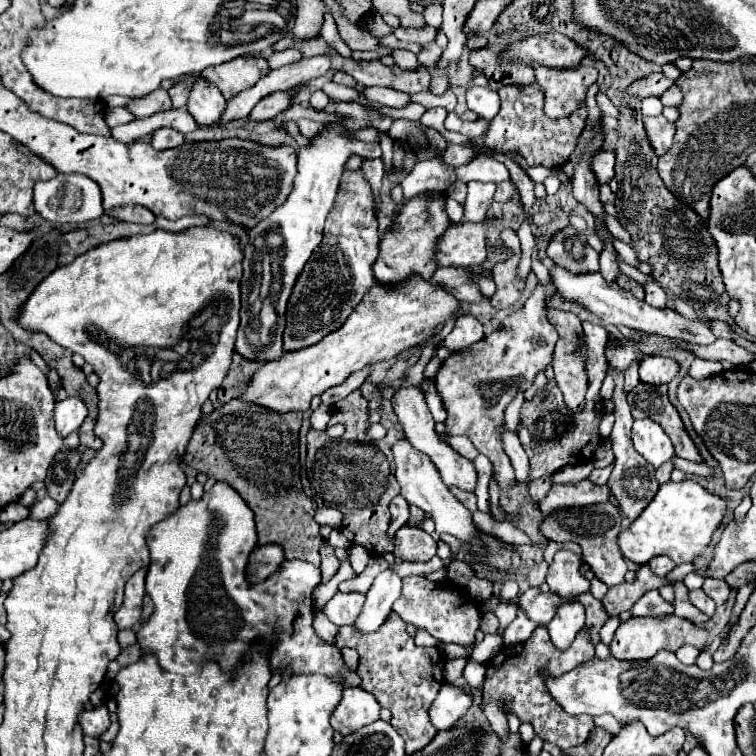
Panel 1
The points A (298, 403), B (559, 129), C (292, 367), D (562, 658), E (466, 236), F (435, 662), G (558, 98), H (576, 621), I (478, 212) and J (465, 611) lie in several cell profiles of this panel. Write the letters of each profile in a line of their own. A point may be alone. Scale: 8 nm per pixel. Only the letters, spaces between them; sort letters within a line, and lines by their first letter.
A C
B
D
E
F
G
H
I
J

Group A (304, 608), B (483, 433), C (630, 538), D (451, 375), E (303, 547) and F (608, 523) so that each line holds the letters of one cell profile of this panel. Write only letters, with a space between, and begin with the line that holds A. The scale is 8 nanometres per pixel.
A
B D
C
E
F

